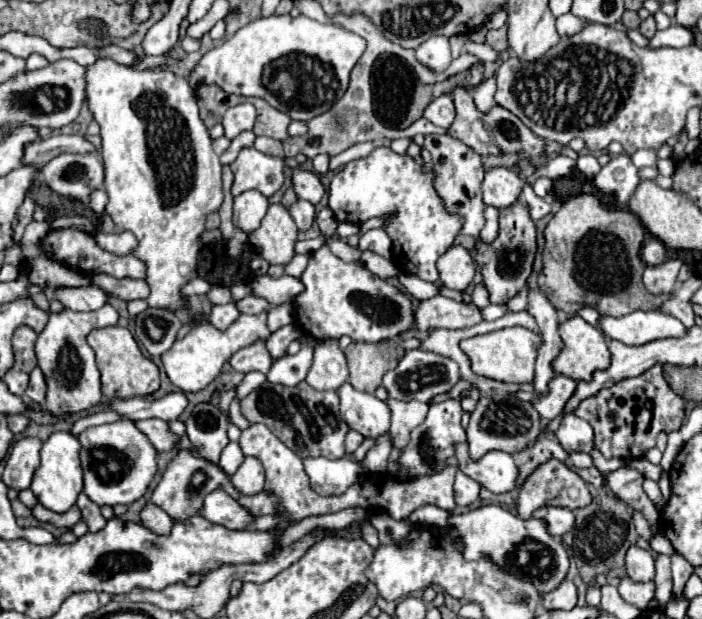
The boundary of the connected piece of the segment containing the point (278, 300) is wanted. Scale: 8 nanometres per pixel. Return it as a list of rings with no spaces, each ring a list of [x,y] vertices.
[[[262,274],[252,282],[252,294],[268,300],[272,306],[282,304],[282,302],[292,302],[296,294],[304,290],[302,282],[292,276],[280,276],[272,278],[268,274]]]

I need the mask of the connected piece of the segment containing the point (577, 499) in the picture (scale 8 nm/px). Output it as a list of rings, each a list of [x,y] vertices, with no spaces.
[[[550,458],[548,462],[540,464],[522,484],[518,500],[516,500],[516,508],[518,508],[518,516],[520,518],[530,518],[532,512],[540,506],[566,506],[570,510],[574,508],[582,508],[588,506],[592,502],[592,496],[588,492],[586,482],[574,472],[570,470],[564,462]]]

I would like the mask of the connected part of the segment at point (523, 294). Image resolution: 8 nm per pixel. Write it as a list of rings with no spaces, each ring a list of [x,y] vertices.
[[[528,286],[522,288],[522,290],[508,302],[508,308],[510,308],[512,312],[520,312],[520,310],[526,308],[526,304],[528,304]]]

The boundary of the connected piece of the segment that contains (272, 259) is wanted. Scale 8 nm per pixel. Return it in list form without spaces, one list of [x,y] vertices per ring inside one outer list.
[[[270,204],[260,228],[252,230],[248,240],[260,248],[260,254],[270,264],[288,264],[294,256],[298,228],[282,204]]]

